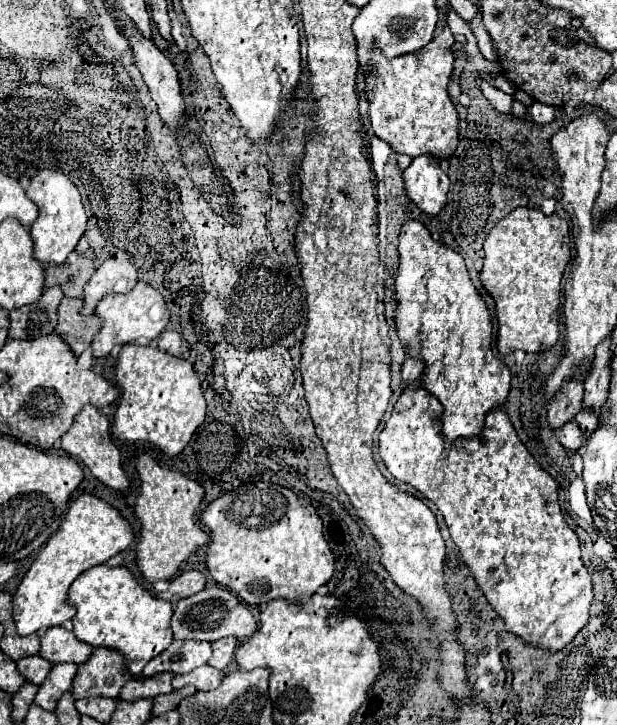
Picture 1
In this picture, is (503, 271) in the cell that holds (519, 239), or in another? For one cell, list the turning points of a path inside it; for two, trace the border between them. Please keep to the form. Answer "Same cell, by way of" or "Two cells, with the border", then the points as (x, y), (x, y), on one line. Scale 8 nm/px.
Same cell, by way of (494, 263)

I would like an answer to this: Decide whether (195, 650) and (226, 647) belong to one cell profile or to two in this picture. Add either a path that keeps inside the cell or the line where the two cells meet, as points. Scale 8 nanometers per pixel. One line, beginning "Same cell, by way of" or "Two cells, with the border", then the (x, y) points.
Two cells, with the border (208, 664), (209, 659), (212, 657), (213, 654), (212, 644)

